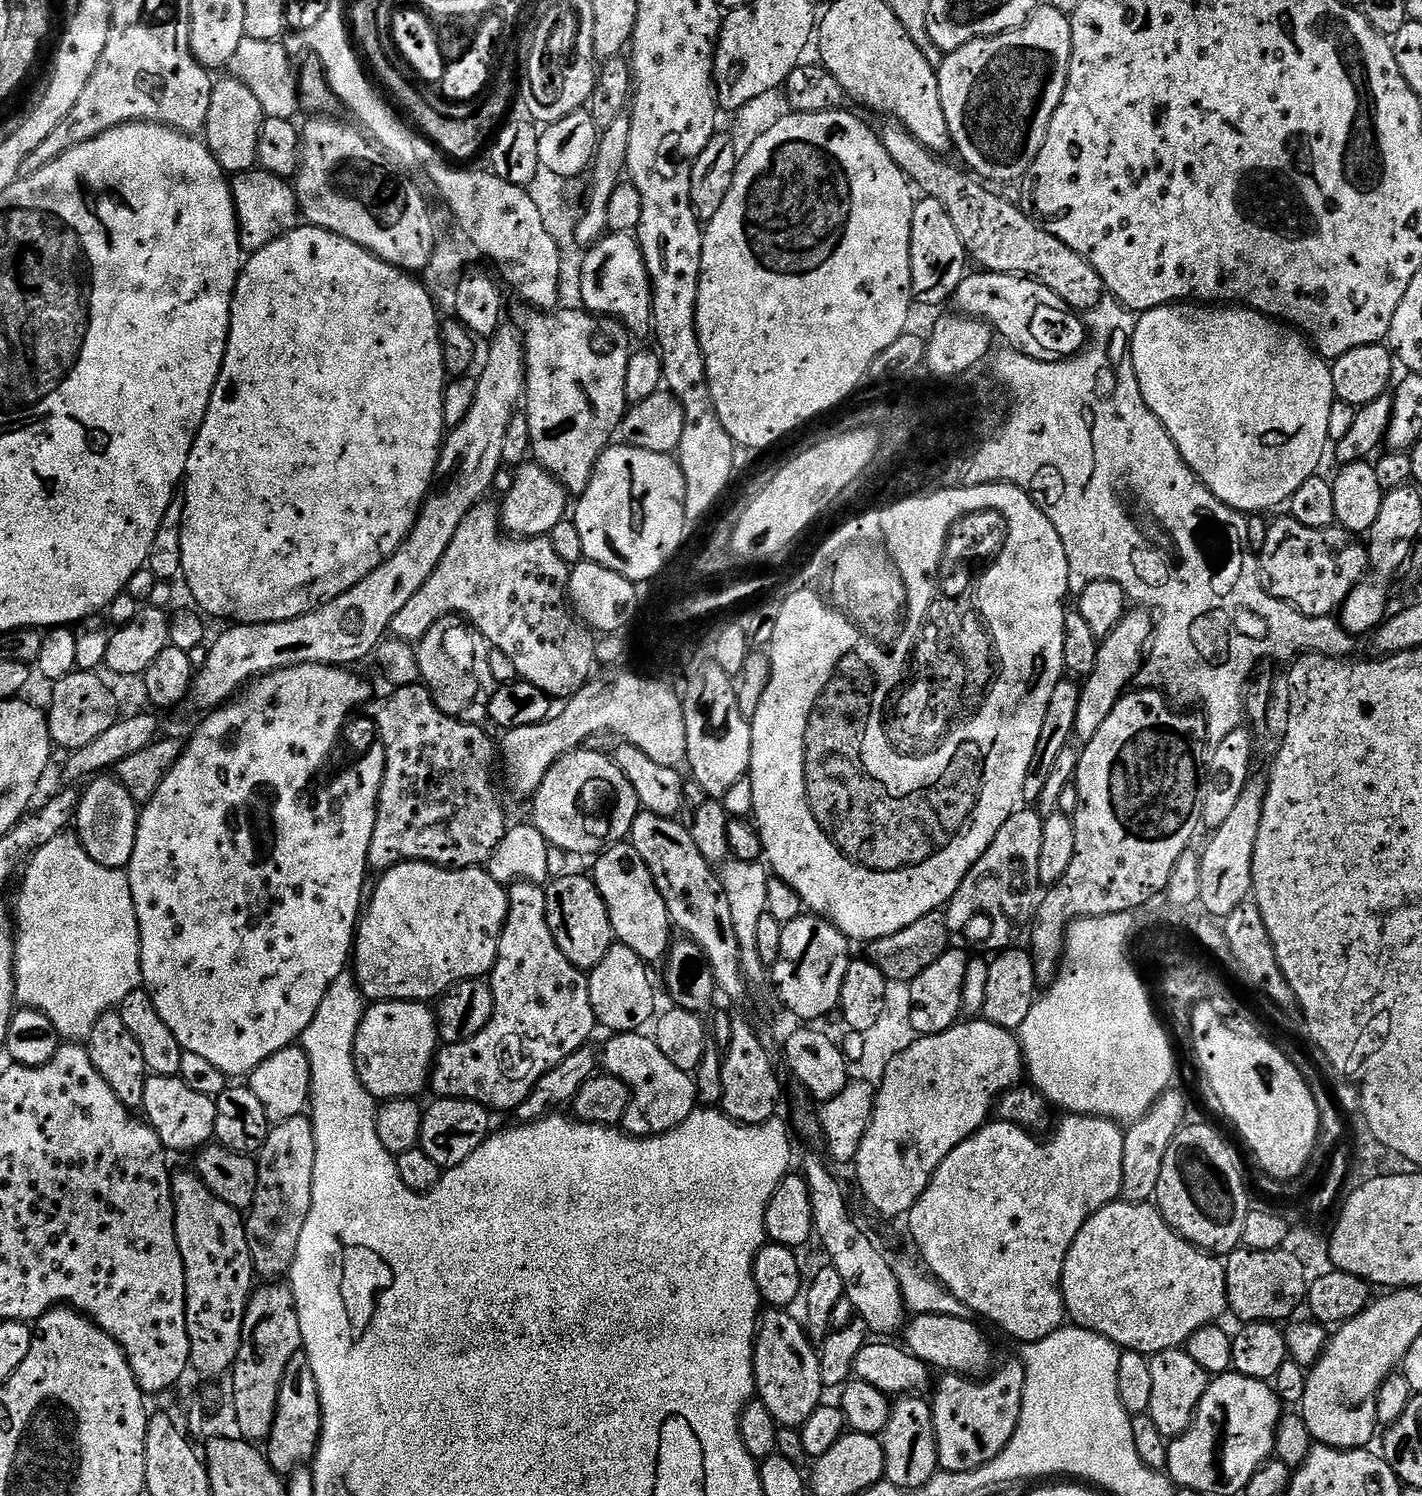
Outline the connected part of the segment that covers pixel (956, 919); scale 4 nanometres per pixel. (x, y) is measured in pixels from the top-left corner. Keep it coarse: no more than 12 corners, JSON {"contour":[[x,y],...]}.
{"contour":[[1013,812],[946,905],[949,931],[1013,947],[1042,892],[1044,817]]}

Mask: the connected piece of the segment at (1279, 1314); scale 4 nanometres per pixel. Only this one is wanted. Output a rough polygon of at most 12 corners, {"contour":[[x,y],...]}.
{"contour":[[1283,1246],[1228,1253],[1231,1315],[1291,1321],[1308,1295],[1301,1257]]}

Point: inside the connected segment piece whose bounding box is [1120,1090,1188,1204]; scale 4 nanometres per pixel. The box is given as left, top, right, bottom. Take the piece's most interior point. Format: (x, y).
(1145, 1143)

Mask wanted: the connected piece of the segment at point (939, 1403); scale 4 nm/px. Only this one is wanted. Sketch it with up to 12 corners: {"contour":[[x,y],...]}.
{"contour":[[1024,1365],[944,1374],[930,1396],[946,1472],[986,1466],[1014,1438]]}

